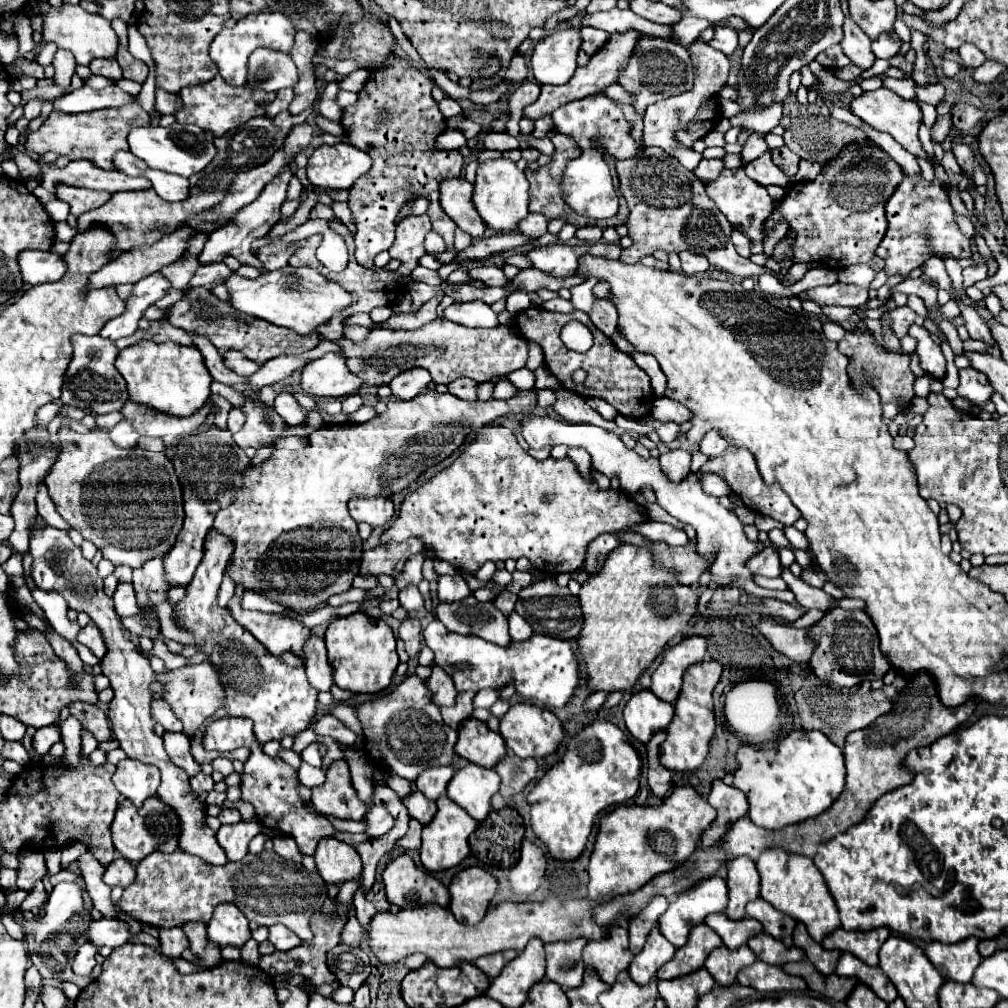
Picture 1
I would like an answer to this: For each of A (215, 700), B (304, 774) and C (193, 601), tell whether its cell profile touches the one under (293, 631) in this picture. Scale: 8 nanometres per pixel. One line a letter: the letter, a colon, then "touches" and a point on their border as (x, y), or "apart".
A: apart
B: apart
C: touches (259, 641)

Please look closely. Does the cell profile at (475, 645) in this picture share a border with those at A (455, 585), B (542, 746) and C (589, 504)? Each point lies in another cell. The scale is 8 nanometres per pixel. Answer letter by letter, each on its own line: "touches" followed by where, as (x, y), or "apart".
A: apart
B: touches (538, 705)
C: apart

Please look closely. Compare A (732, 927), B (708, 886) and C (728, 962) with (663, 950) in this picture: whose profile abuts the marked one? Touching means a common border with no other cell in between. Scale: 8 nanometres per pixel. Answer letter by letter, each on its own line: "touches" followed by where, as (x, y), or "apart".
A: apart
B: touches (666, 938)
C: apart

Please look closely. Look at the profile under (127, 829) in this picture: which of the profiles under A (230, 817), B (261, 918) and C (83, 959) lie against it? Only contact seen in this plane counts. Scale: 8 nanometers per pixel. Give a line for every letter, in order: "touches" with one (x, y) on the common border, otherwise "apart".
A: apart
B: touches (153, 852)
C: apart

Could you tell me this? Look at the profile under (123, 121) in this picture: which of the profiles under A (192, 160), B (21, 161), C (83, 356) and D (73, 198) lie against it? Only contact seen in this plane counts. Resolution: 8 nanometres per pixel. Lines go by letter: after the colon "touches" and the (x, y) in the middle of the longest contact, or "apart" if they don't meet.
A: touches (130, 131)
B: touches (28, 152)
C: apart
D: apart

